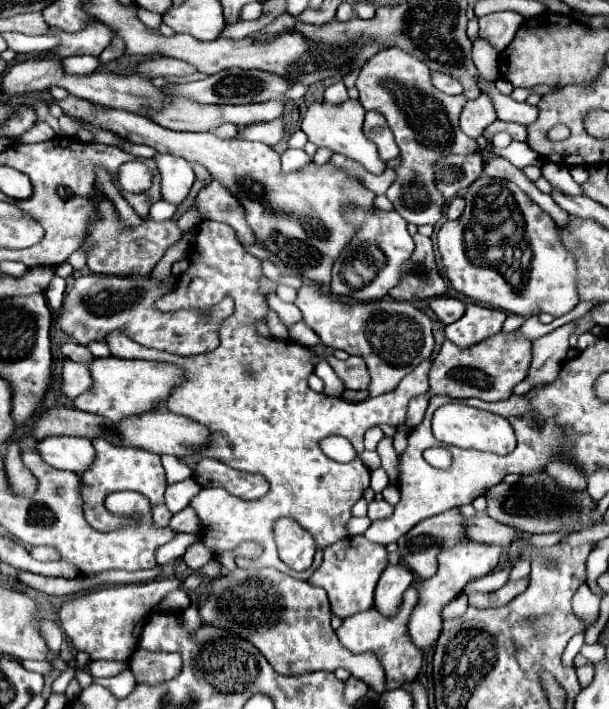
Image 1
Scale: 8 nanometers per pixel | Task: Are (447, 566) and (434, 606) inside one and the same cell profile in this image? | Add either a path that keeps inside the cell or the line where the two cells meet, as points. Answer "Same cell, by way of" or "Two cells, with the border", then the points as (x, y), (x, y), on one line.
Same cell, by way of (435, 590)

